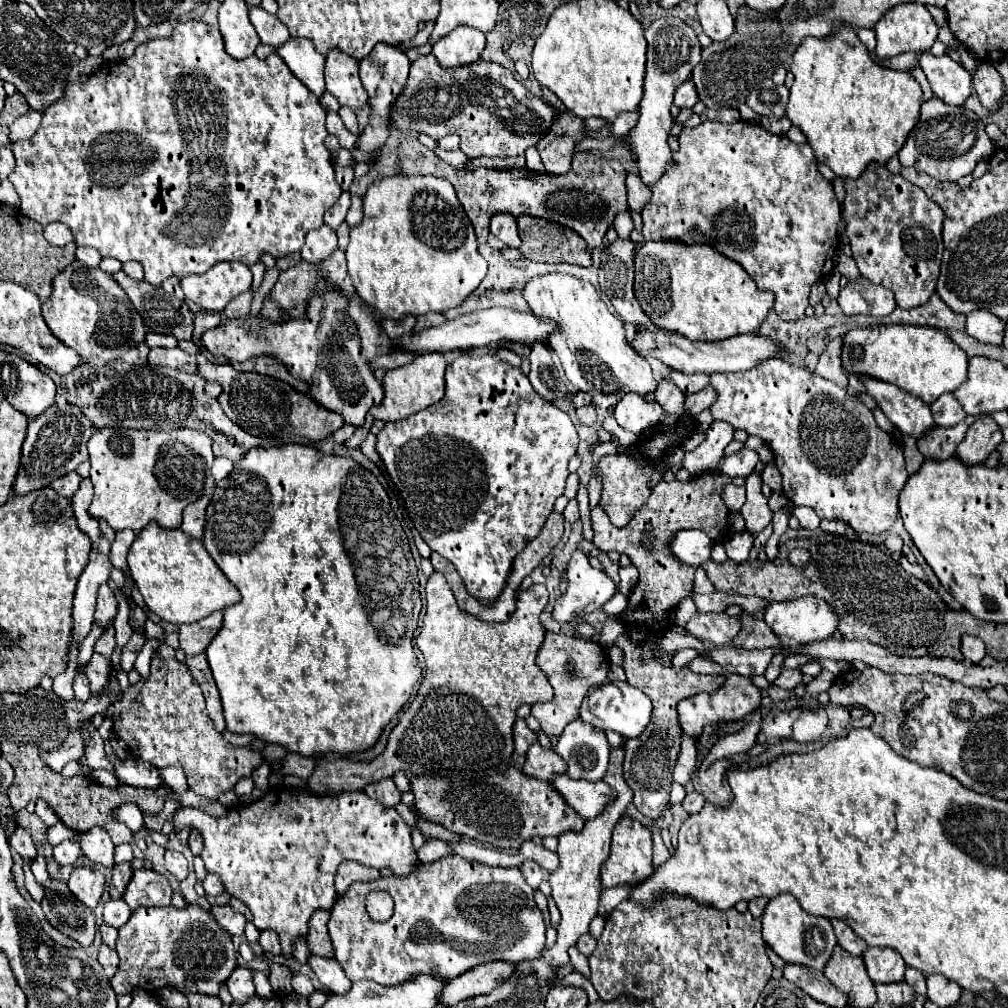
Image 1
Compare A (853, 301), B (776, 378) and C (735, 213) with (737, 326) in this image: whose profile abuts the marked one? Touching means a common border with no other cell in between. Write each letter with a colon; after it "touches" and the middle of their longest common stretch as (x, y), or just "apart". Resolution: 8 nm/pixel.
A: apart
B: apart
C: touches (724, 256)

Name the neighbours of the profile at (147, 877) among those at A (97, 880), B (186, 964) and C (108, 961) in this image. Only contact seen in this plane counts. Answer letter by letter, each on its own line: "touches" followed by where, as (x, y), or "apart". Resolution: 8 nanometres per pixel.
A: apart
B: touches (151, 907)
C: apart

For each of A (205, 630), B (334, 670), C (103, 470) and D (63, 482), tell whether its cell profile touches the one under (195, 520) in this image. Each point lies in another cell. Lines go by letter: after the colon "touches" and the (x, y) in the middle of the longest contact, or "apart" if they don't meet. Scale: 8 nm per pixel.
A: apart
B: touches (205, 517)
C: touches (191, 504)
D: apart

